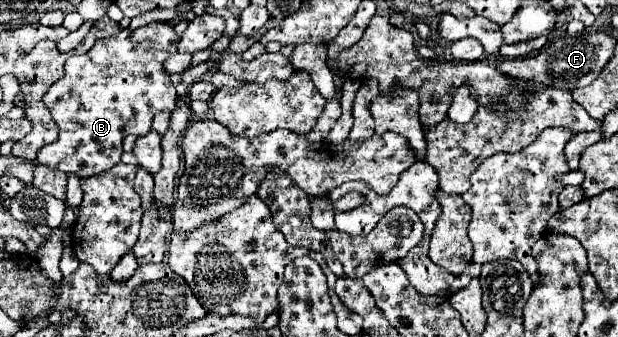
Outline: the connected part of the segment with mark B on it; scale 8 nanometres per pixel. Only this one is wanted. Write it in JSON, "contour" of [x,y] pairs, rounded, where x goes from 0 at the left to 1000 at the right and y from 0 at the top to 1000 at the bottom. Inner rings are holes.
{"contour":[[[246,62],[223,86],[194,86],[191,104],[155,122],[146,151],[117,163],[104,193],[104,223],[78,264],[74,288],[68,294],[97,383],[97,407],[61,448],[58,478],[81,501],[120,513],[126,525],[146,525],[194,484],[194,460],[201,454],[201,407],[210,395],[236,401],[246,383],[249,341],[259,329],[278,329],[285,312],[285,264],[272,211],[265,211],[265,181],[285,157],[288,116],[291,110],[275,68]]]}

